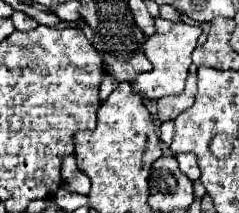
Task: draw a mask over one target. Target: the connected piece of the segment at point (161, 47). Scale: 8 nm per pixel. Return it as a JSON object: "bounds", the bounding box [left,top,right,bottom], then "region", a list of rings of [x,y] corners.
{"bounds":[132,18,202,100],"region":[[[156,18],[156,34],[150,36],[144,44],[144,54],[152,62],[154,68],[146,74],[140,74],[136,78],[136,82],[132,82],[132,90],[136,94],[140,94],[144,100],[158,100],[162,96],[180,94],[186,86],[188,68],[192,64],[190,54],[196,48],[200,34],[202,34],[202,28],[198,28],[198,26],[190,26],[184,22],[176,24],[176,22],[170,22],[164,18]]]}

